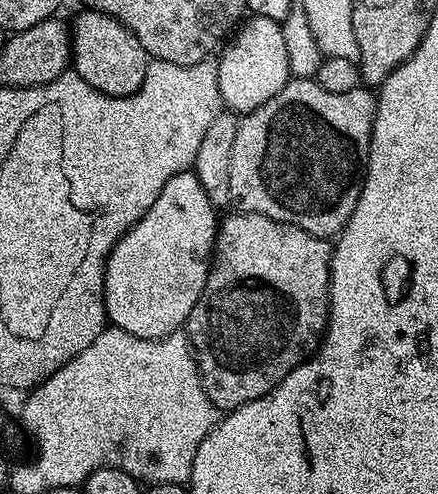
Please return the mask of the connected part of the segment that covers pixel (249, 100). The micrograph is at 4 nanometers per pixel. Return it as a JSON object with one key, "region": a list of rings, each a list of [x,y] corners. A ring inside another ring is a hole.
{"region":[[[247,17],[217,55],[216,65],[222,105],[227,111],[245,116],[260,108],[260,104],[272,100],[272,96],[276,96],[276,92],[280,92],[280,88],[284,88],[292,77],[281,22],[271,18]]]}

